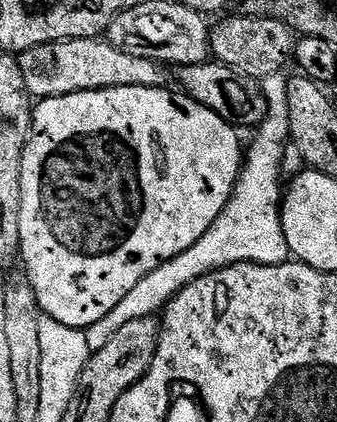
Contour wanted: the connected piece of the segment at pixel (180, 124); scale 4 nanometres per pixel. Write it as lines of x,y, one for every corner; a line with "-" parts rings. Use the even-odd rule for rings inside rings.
108,87
69,93
59,97
39,100
32,109
30,138
22,152
22,170
20,171
20,261
26,264
25,276
28,278
43,314
73,329
87,330
92,323
100,323
144,275
156,271
166,261
188,251
216,223
216,219
230,202
238,175
242,172
244,145
238,142
239,130
229,121
216,115
208,107
196,103
186,93
173,88
156,87

